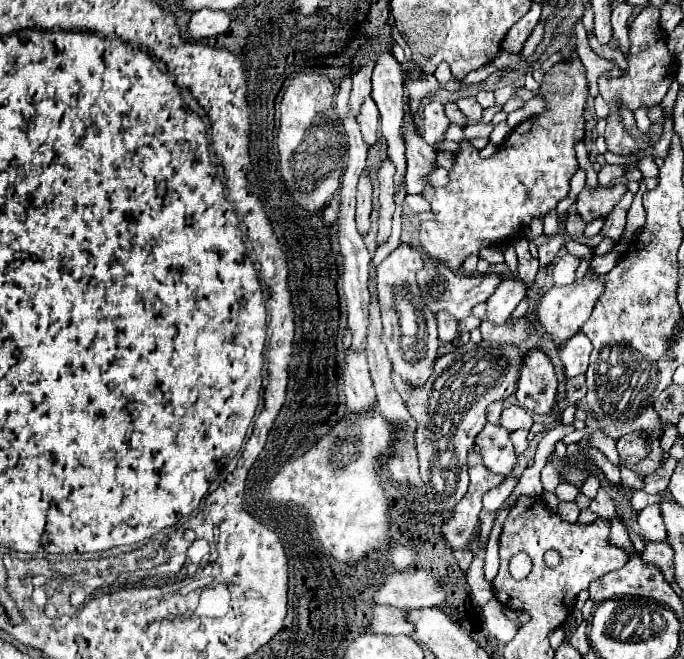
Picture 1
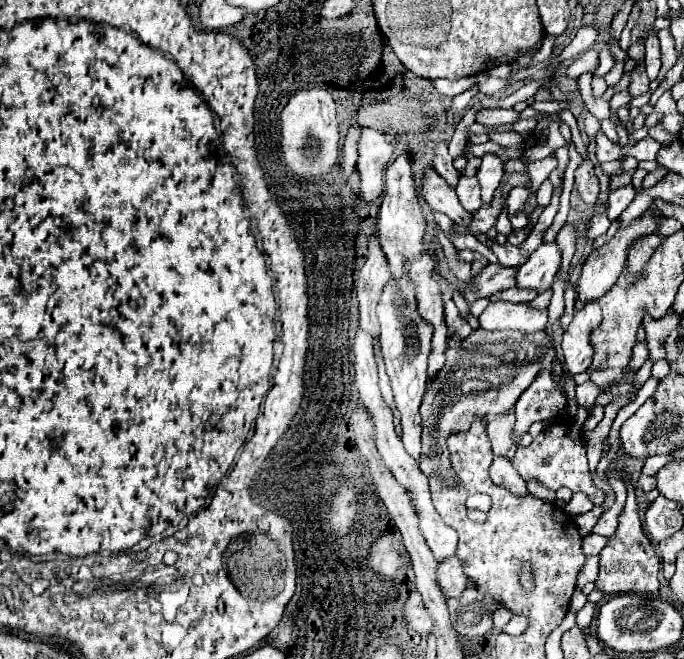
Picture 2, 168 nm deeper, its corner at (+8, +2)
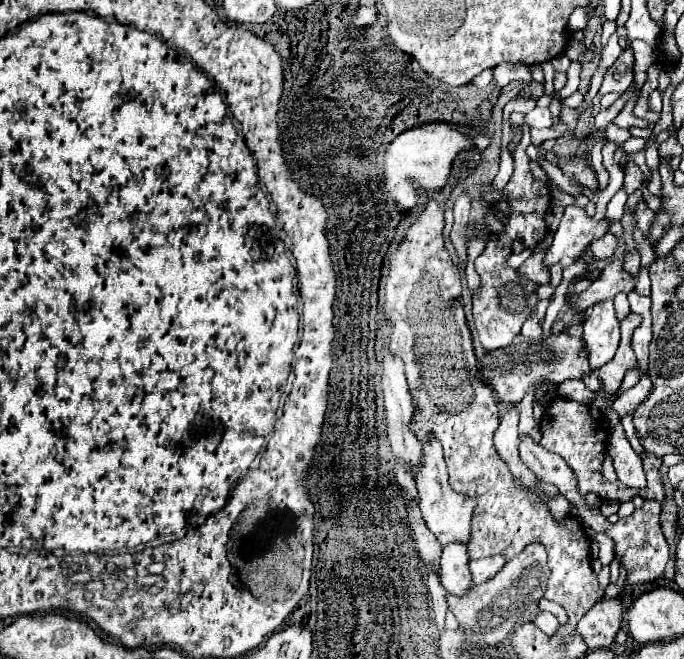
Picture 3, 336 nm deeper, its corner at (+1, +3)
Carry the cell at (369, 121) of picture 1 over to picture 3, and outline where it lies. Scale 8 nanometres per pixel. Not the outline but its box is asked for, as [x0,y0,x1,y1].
[383,122,473,208]

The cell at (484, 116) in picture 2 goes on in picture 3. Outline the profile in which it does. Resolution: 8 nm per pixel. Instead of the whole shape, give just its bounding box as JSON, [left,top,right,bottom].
[525,108,551,128]

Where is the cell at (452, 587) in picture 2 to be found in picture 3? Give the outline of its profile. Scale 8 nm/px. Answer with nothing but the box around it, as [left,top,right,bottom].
[469,556,505,584]

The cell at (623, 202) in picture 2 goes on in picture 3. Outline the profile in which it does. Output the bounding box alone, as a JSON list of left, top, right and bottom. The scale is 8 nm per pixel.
[623,164,643,194]

